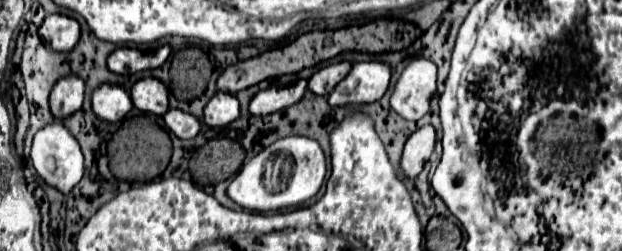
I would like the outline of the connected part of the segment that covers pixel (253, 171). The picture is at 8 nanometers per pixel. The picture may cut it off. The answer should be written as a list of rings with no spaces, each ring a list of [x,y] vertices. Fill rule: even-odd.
[[[288,136],[288,138],[276,140],[272,146],[264,148],[258,156],[254,156],[250,162],[246,162],[242,166],[242,170],[236,174],[236,178],[230,182],[228,196],[242,208],[254,210],[254,212],[268,212],[268,210],[298,206],[316,196],[316,192],[320,190],[320,186],[324,182],[324,174],[326,174],[326,158],[324,158],[320,144],[306,136]],[[282,150],[284,150],[284,158],[290,158],[290,170],[282,168],[276,174],[276,182],[272,182],[272,188],[268,188],[266,180],[264,180],[266,162],[270,160],[270,156],[274,156]]]

